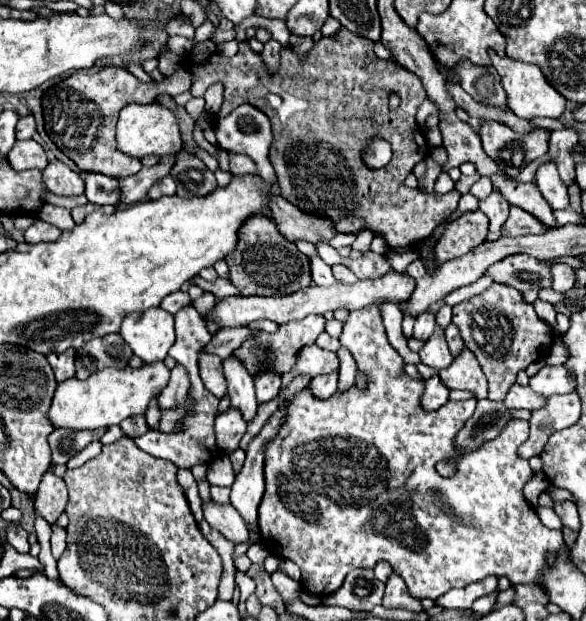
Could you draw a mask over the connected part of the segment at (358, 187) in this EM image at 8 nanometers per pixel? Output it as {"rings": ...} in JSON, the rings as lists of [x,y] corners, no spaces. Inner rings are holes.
{"rings":[[[341,27],[339,33],[317,41],[305,59],[299,59],[291,47],[283,47],[277,73],[269,73],[261,53],[253,53],[247,43],[241,43],[239,53],[233,57],[215,53],[205,65],[191,65],[189,69],[193,71],[193,97],[201,97],[215,81],[225,87],[219,117],[229,115],[235,107],[249,101],[271,119],[275,141],[269,159],[275,167],[281,195],[305,213],[327,215],[339,233],[371,229],[373,233],[383,233],[391,249],[411,247],[429,239],[435,227],[457,209],[461,197],[457,191],[445,195],[425,193],[397,185],[399,179],[393,179],[393,171],[407,177],[407,173],[429,155],[429,143],[415,123],[417,107],[427,95],[417,75],[403,71],[393,59],[377,59],[371,39],[353,35]],[[273,91],[277,95],[297,97],[305,103],[305,109],[281,121],[279,111],[267,99]],[[391,91],[401,97],[397,111],[389,109]],[[373,139],[391,143],[393,159],[387,167],[369,169],[361,159],[361,149]]]}

